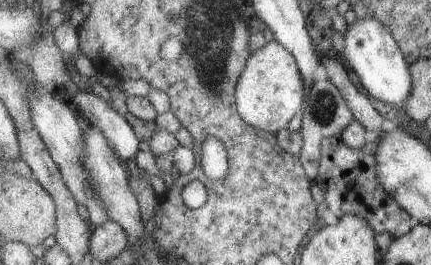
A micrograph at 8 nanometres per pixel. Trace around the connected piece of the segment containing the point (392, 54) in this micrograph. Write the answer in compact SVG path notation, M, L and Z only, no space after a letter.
M365 16L347 25L342 37L342 49L349 63L360 79L363 87L373 97L402 108L413 95L413 73L411 64L406 61L405 53L396 37L378 18Z

